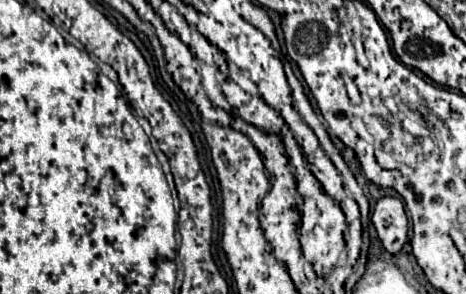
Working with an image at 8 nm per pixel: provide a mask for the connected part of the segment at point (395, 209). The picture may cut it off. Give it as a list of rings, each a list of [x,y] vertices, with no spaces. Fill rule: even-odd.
[[[383,197],[373,209],[373,225],[379,233],[383,247],[389,253],[399,253],[407,241],[409,221],[405,207],[397,197]]]

